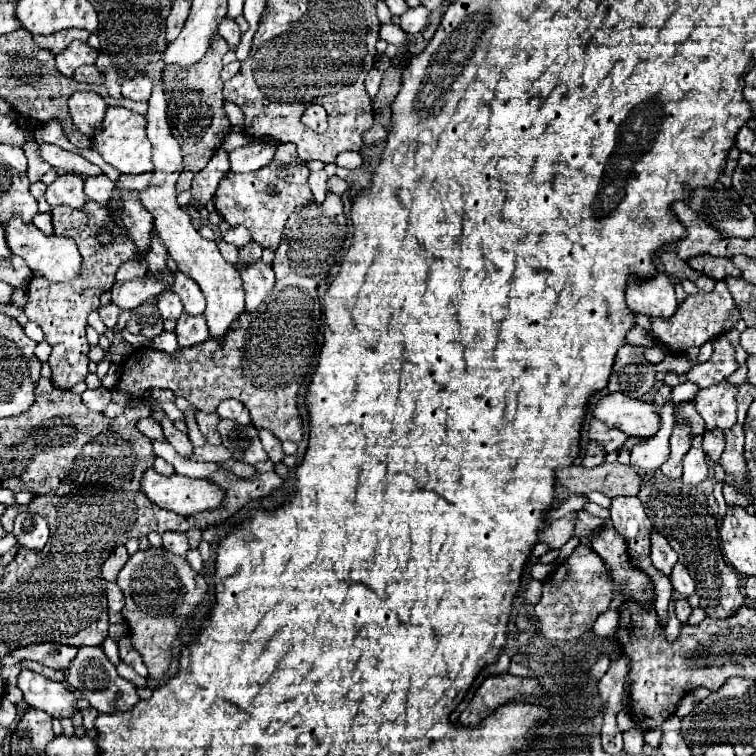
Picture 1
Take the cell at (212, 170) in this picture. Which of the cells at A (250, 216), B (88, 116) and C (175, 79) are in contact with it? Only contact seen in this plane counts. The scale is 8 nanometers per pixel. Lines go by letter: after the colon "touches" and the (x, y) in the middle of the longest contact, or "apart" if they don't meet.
A: touches (218, 184)
B: apart
C: touches (203, 167)

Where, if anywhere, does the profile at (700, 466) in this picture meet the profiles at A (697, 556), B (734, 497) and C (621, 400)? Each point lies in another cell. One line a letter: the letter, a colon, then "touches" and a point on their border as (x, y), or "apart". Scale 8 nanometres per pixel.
A: touches (694, 484)
B: apart
C: apart

